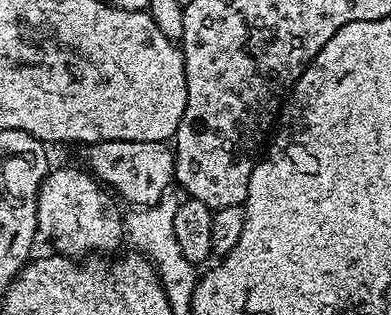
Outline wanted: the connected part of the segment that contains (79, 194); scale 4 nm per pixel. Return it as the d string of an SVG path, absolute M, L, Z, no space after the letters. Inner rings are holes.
M54 167L45 175L37 195L37 231L53 243L52 251L62 256L85 258L90 254L113 254L105 252L115 251L127 236L122 205L81 168Z

